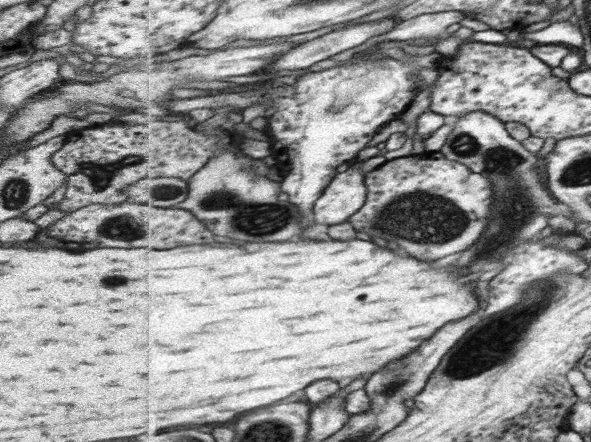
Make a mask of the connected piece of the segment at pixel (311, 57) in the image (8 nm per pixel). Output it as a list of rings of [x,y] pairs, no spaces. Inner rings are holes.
[[[384,18],[374,20],[374,22],[368,21],[368,24],[362,22],[360,26],[343,26],[336,31],[330,31],[330,34],[326,33],[305,43],[300,43],[300,46],[296,46],[294,50],[290,50],[282,58],[274,61],[270,70],[272,72],[280,70],[280,74],[286,76],[286,72],[310,68],[326,58],[332,58],[334,54],[356,48],[374,36],[394,30],[398,24],[394,20],[400,21],[398,18]]]

